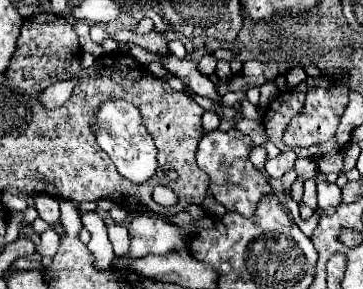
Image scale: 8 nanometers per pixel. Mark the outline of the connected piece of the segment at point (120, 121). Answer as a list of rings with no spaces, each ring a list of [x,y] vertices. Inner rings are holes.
[[[123,99],[103,103],[93,125],[93,133],[97,135],[99,147],[111,157],[121,177],[135,183],[145,183],[157,173],[157,147],[153,143],[153,137],[147,133],[139,111],[131,103]]]

